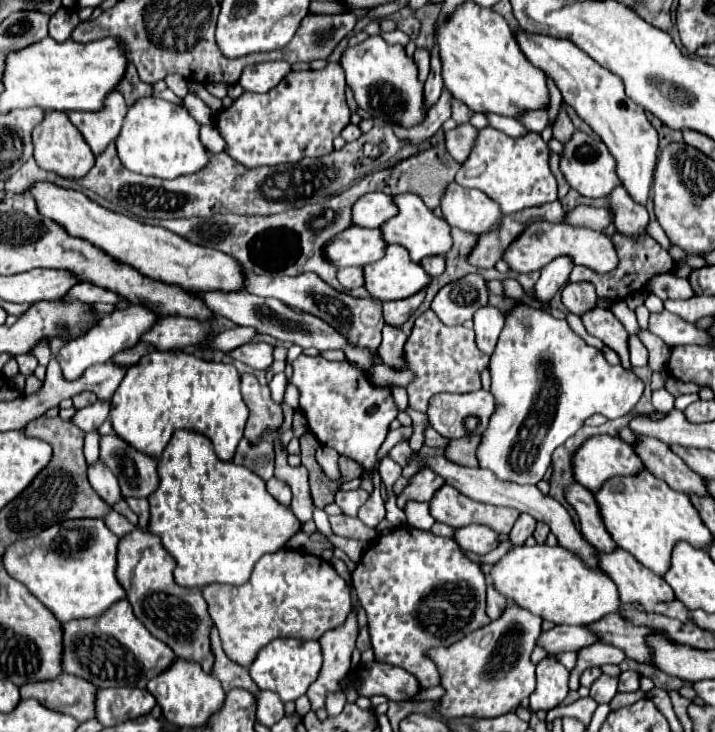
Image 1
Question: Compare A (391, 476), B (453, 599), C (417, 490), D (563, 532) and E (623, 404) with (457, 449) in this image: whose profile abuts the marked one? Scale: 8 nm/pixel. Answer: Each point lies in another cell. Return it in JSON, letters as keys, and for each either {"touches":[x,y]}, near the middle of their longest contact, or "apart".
{"A":"apart","B":"apart","C":"apart","D":{"touches":[458,463]},"E":{"touches":[477,450]}}

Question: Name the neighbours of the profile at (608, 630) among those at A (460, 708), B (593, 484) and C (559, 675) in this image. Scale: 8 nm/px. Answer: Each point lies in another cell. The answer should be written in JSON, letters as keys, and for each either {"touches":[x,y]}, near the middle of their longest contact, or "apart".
{"A":"apart","B":"apart","C":"apart"}

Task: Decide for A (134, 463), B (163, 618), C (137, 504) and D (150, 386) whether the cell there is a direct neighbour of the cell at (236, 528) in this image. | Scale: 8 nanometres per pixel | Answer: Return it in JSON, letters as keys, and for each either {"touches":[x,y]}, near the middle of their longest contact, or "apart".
{"A":{"touches":[158,479]},"B":{"touches":[173,559]},"C":{"touches":[149,512]},"D":{"touches":[199,433]}}

